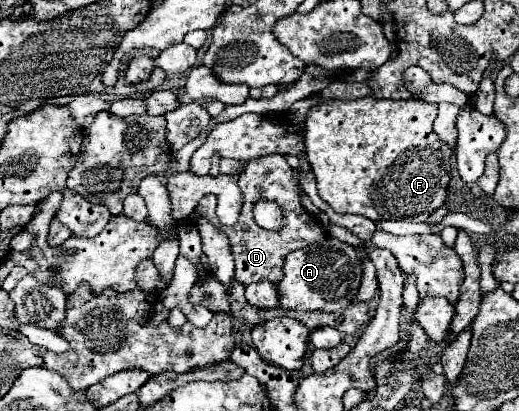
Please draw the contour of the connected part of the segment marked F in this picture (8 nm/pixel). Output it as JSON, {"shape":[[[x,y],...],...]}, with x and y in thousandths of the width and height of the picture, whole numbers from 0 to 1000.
{"shape":[[[638,241],[607,255],[588,290],[588,363],[603,406],[611,460],[649,518],[688,518],[726,533],[776,533],[823,538],[823,528],[857,494],[861,455],[869,440],[873,363],[834,324],[842,255],[811,241],[757,246],[757,241]]]}

